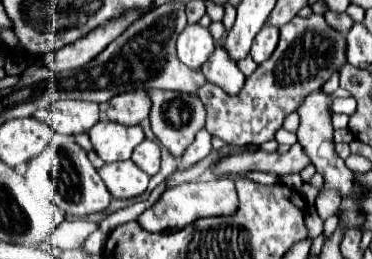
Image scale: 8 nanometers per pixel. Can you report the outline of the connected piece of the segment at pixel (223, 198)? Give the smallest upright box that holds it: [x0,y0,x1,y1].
[137,179,237,233]

